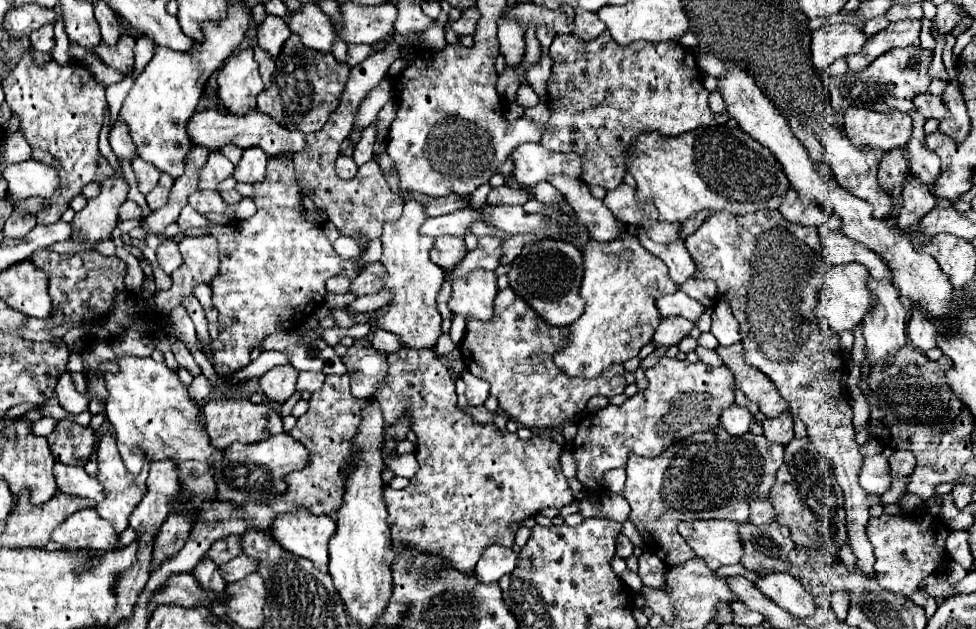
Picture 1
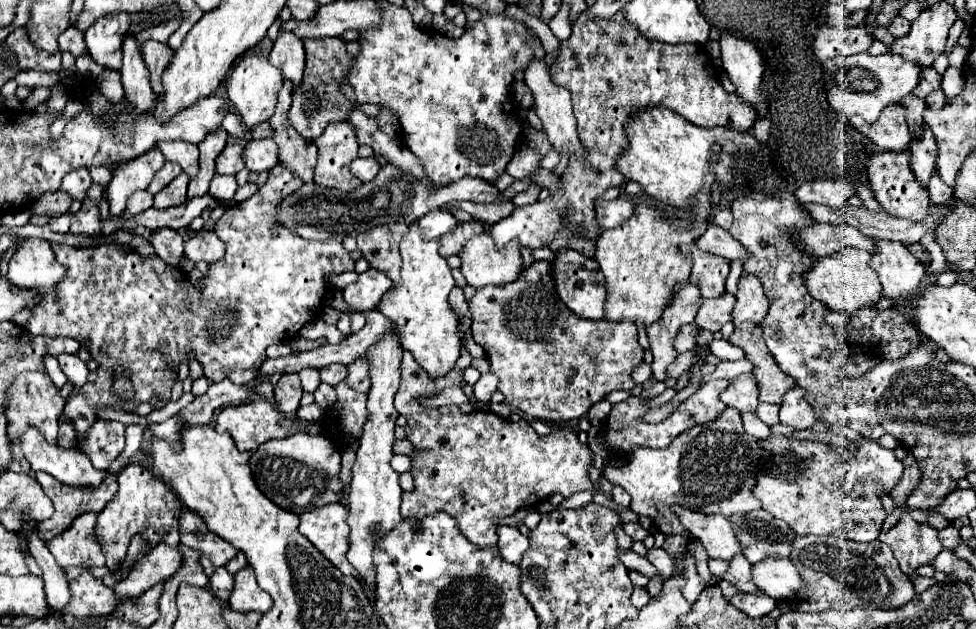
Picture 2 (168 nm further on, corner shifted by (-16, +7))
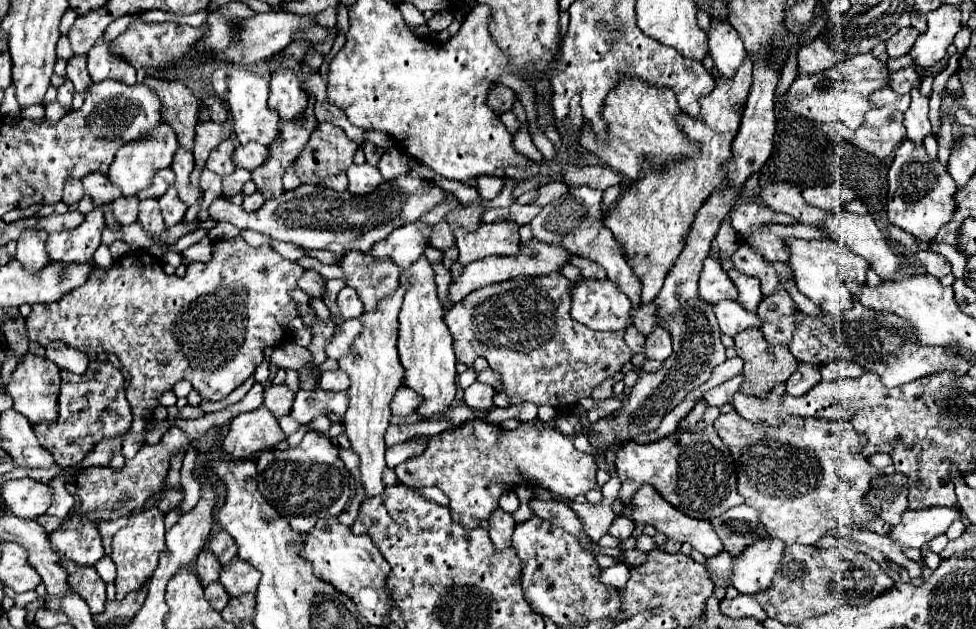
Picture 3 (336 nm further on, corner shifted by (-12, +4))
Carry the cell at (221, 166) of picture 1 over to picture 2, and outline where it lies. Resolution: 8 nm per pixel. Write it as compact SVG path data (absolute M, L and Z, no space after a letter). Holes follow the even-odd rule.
M230 141L224 147L224 151L216 157L216 171L222 175L236 175L238 171L242 171L244 169L242 151L244 151L242 141Z

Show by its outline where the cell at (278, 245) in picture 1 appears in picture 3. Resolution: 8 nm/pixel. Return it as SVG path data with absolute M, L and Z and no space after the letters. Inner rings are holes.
M236 236L234 240L220 240L220 242L214 242L214 244L212 244L212 260L206 262L206 264L202 264L202 262L192 262L192 264L188 266L188 272L186 272L184 278L180 278L180 276L176 276L176 274L166 274L166 272L162 270L160 262L158 262L156 258L148 256L148 254L126 254L126 256L114 260L114 264L112 264L110 268L102 268L102 266L94 264L94 266L92 266L92 272L90 272L90 276L88 276L88 280L84 282L84 286L80 286L80 288L68 292L68 294L62 296L58 302L34 304L30 316L26 318L26 332L28 332L28 340L30 340L30 342L40 344L42 348L46 348L46 346L52 344L52 342L62 342L62 344L66 344L66 346L70 346L70 348L76 348L78 352L88 352L88 354L108 352L108 354L116 354L116 356L120 358L120 362L122 362L122 366L124 366L124 368L130 372L130 376L132 376L132 380L130 380L130 406L132 406L134 422L132 422L130 430L128 430L124 436L112 438L110 444L106 444L104 440L96 442L94 448L92 448L92 452L90 452L90 456L88 456L84 462L78 462L78 464L76 464L76 470L64 468L56 478L52 478L52 480L48 482L48 486L52 488L52 506L48 508L46 514L64 518L66 512L70 512L70 508L74 506L74 496L68 492L66 482L72 482L74 476L76 476L82 468L86 468L86 466L98 466L98 464L104 464L104 466L106 466L108 460L110 460L108 456L110 456L112 450L120 450L126 458L132 458L132 456L144 446L144 428L146 428L146 422L140 422L140 406L142 406L142 408L144 408L144 406L146 406L146 408L148 408L148 406L150 406L150 408L156 406L156 400L154 400L154 398L158 398L160 394L172 390L172 386L174 386L178 380L190 380L192 386L194 386L194 390L198 390L198 392L200 392L204 398L208 398L208 400L222 400L222 398L226 398L232 390L236 390L244 380L248 380L248 378L254 374L256 366L264 360L264 350L270 348L270 346L272 346L272 348L278 346L278 344L284 340L284 336L290 334L288 324L290 324L290 320L294 320L294 318L298 316L298 302L290 296L290 290L298 286L298 280L302 278L304 272L306 272L306 270L304 270L298 262L292 262L292 260L282 258L270 244L262 244L262 246L254 248L254 246L250 246L242 236Z

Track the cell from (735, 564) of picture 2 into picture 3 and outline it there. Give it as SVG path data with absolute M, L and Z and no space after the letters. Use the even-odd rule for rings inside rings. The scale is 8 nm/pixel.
M724 550L720 554L708 558L706 568L708 568L708 572L710 572L710 576L712 576L716 586L724 586L724 588L730 586L732 564L734 564L734 558L728 552L724 552Z

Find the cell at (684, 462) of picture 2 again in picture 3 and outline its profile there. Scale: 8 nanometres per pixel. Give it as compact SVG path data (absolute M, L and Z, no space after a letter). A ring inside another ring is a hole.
M714 426L704 428L704 432L690 434L676 430L674 434L656 440L652 444L624 442L618 450L616 472L622 480L618 498L628 504L640 486L652 484L664 500L668 500L680 512L690 512L690 516L702 516L704 520L724 514L726 510L740 506L744 500L736 490L736 466L728 446L722 444Z

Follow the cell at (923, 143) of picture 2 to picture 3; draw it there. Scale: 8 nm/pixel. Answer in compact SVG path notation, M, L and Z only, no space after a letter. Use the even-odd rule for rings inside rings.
M918 86L912 90L912 104L904 114L904 126L908 140L918 146L922 146L924 138L932 134L932 124L928 120L928 96L920 94Z

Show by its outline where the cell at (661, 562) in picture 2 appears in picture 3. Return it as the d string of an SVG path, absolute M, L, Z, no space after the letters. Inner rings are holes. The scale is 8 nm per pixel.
M624 550L624 552L622 552L622 558L624 558L626 562L630 562L632 566L640 566L640 564L644 564L644 560L646 560L646 552L642 552L642 550Z

